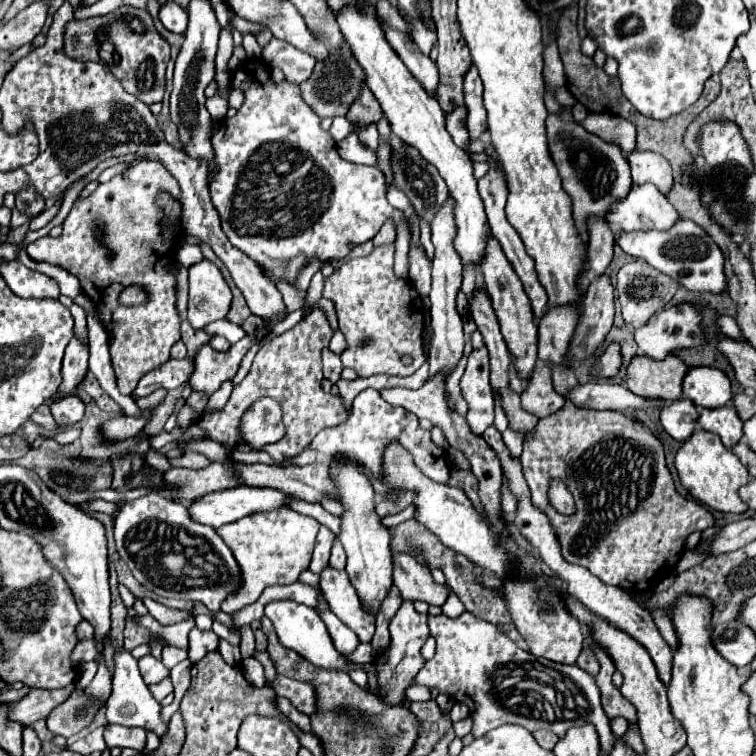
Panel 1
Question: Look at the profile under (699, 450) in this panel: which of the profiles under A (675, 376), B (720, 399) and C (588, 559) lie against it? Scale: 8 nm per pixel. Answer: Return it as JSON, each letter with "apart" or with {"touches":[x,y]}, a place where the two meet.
{"A":"apart","B":"apart","C":{"touches":[704,505]}}

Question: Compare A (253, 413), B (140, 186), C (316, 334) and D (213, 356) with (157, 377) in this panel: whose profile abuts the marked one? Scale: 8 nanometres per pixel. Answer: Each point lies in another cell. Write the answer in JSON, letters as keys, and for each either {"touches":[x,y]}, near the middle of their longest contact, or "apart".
{"A":"apart","B":{"touches":[148,372]},"C":"apart","D":{"touches":[192,372]}}

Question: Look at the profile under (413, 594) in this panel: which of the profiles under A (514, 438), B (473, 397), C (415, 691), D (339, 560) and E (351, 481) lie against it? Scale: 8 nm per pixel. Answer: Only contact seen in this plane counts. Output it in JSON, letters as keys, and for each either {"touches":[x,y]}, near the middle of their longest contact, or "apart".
{"A":"apart","B":"apart","C":"apart","D":"apart","E":{"touches":[392,567]}}

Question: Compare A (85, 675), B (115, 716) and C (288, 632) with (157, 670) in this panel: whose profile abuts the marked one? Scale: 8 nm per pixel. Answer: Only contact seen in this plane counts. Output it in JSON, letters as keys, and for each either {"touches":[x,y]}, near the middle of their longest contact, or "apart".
{"A":"apart","B":{"touches":[141,674]},"C":"apart"}

